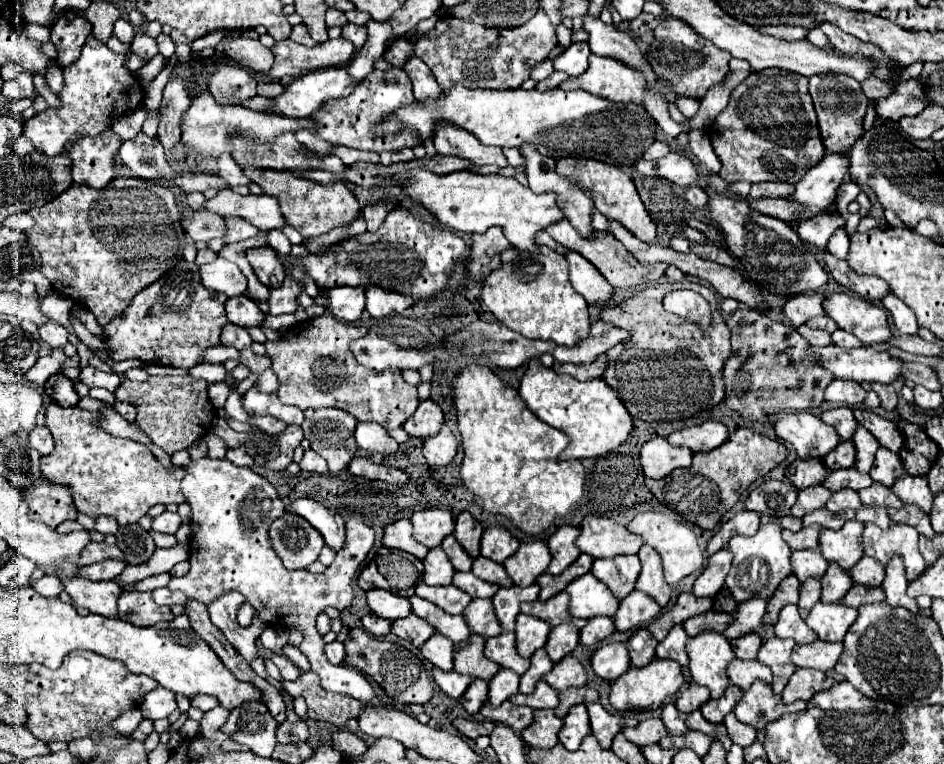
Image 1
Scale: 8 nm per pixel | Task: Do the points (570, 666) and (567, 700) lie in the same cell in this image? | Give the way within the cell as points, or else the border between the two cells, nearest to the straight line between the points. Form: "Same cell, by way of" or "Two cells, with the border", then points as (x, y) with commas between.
Two cells, with the border (559, 693), (571, 687), (582, 687), (587, 685)

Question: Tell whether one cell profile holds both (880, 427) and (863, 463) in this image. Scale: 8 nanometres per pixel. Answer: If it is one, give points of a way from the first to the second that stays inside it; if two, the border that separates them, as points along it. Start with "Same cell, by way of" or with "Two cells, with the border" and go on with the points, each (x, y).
Two cells, with the border (859, 425), (866, 428), (866, 430), (869, 430), (874, 435), (874, 438), (876, 438), (877, 443), (880, 443), (880, 446)

